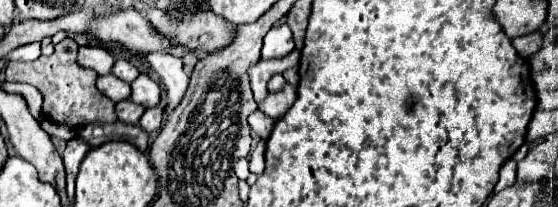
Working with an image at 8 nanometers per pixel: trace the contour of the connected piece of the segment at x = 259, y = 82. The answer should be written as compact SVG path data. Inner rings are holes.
M295 49L291 55L283 59L259 59L255 65L249 67L249 77L251 77L251 89L255 95L255 101L263 101L267 97L267 81L275 73L283 73L291 67L299 65L301 53Z

